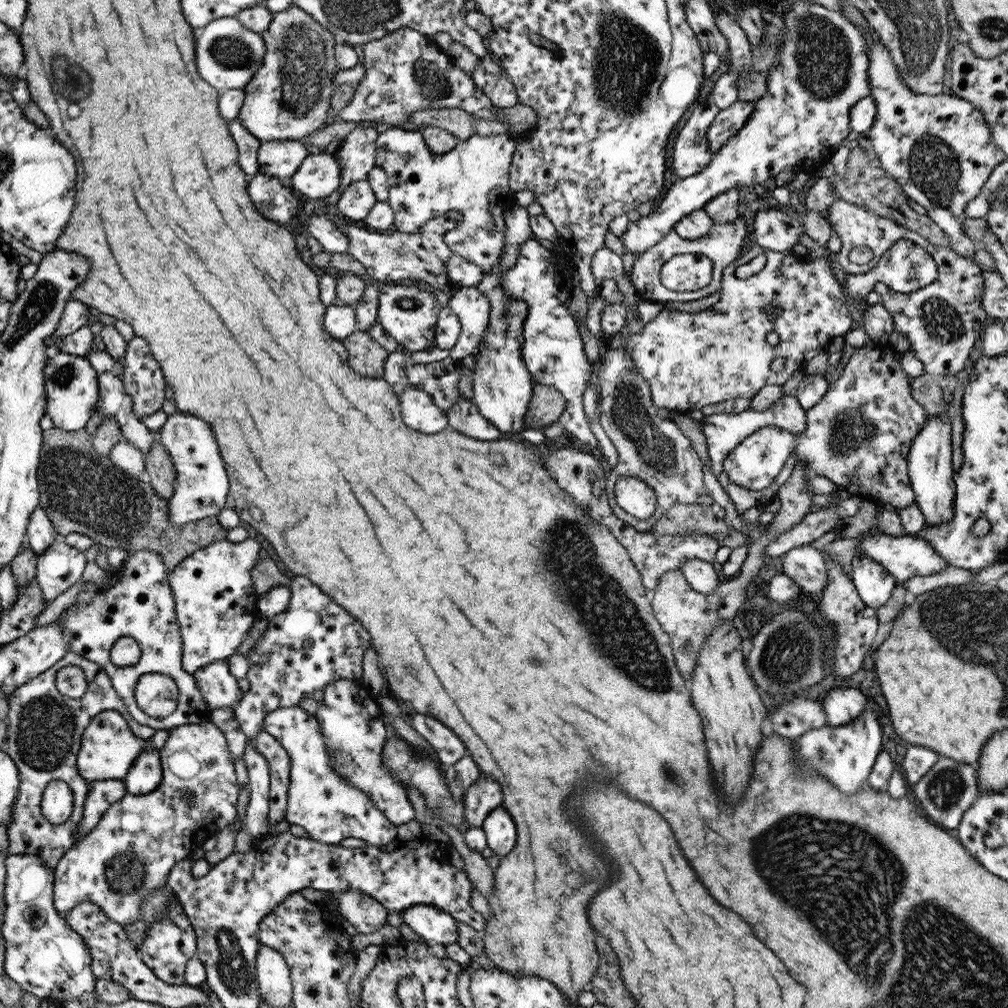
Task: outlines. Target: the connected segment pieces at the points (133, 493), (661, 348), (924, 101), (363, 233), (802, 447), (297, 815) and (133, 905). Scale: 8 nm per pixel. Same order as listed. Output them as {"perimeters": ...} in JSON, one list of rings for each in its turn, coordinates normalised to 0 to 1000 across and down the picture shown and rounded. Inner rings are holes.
{"perimeters":[[[[52,425],[43,429],[43,445],[42,445],[42,460],[39,462],[38,473],[40,480],[40,502],[47,507],[49,514],[55,525],[58,527],[61,533],[71,529],[84,530],[88,532],[92,537],[100,542],[104,542],[107,545],[121,544],[126,546],[128,552],[133,551],[133,548],[139,548],[140,546],[149,546],[155,548],[163,555],[163,559],[166,560],[167,568],[170,569],[187,552],[194,549],[196,546],[200,546],[204,542],[208,542],[213,538],[222,536],[225,534],[225,525],[222,524],[215,513],[204,513],[192,520],[187,520],[183,522],[174,522],[169,517],[169,501],[166,496],[159,494],[158,490],[155,490],[153,484],[151,484],[149,478],[142,473],[141,476],[135,476],[136,474],[128,473],[121,466],[117,466],[115,462],[112,462],[110,454],[108,452],[97,452],[91,444],[92,435],[89,433],[87,427],[77,427],[73,429],[65,429],[65,427],[60,427],[60,425]]],[[[895,237],[892,238],[889,242],[885,243],[873,257],[873,260],[861,270],[858,271],[851,271],[851,272],[842,272],[839,273],[838,279],[833,281],[829,277],[829,272],[827,271],[827,267],[823,263],[824,258],[821,255],[791,255],[788,254],[786,250],[782,252],[778,252],[777,250],[770,250],[767,248],[762,248],[761,246],[756,246],[755,244],[748,244],[743,247],[740,251],[731,256],[728,260],[725,260],[716,270],[714,270],[714,274],[712,274],[712,270],[708,270],[708,262],[706,265],[706,278],[704,278],[704,282],[696,286],[696,288],[687,288],[687,290],[671,290],[671,288],[665,288],[665,290],[669,290],[669,299],[688,299],[692,298],[697,295],[701,295],[707,291],[709,291],[712,287],[715,287],[715,295],[711,301],[707,304],[693,309],[689,311],[683,311],[680,309],[664,309],[662,306],[658,306],[655,309],[655,312],[646,317],[643,321],[640,321],[640,324],[634,329],[627,333],[621,332],[621,334],[616,334],[616,331],[621,331],[621,327],[616,328],[613,332],[607,336],[607,339],[612,343],[617,343],[619,347],[623,350],[625,357],[631,362],[631,365],[638,371],[638,374],[641,376],[645,384],[645,391],[647,392],[648,400],[655,406],[663,406],[664,408],[670,410],[681,410],[687,407],[695,407],[701,401],[712,401],[712,399],[724,397],[724,395],[746,395],[750,393],[750,390],[759,383],[769,381],[769,382],[776,382],[778,381],[785,373],[790,369],[790,367],[797,367],[799,362],[808,355],[811,351],[819,348],[821,344],[821,340],[826,334],[829,333],[836,333],[843,329],[843,325],[845,325],[845,313],[841,309],[841,299],[846,298],[847,302],[850,303],[853,300],[857,300],[857,294],[862,290],[868,288],[868,283],[872,280],[877,281],[881,286],[884,286],[887,290],[901,292],[903,290],[907,290],[909,288],[915,287],[918,284],[921,284],[924,280],[929,278],[931,274],[931,263],[929,259],[925,256],[925,253],[918,247],[915,246],[913,243],[910,243],[908,240]],[[753,252],[760,253],[760,262],[756,268],[752,271],[745,273],[740,277],[734,277],[730,275],[730,266],[732,264],[736,264],[736,262],[742,262],[744,258],[748,255],[752,254]],[[765,302],[771,302],[771,306],[773,309],[769,313],[769,316],[763,316],[763,313],[759,311],[759,306],[763,306]],[[764,329],[770,329],[773,333],[772,341],[770,343],[765,343],[760,338],[760,333],[764,331]],[[768,355],[778,355],[780,357],[780,364],[776,366],[776,368],[770,370],[764,366],[764,362]]],[[[871,41],[860,45],[862,58],[861,82],[865,86],[865,97],[869,102],[869,117],[858,134],[864,152],[871,157],[875,166],[902,194],[920,208],[920,215],[924,217],[935,230],[940,232],[942,247],[952,254],[964,259],[966,251],[972,246],[968,240],[958,234],[954,220],[959,216],[956,206],[962,198],[966,198],[984,169],[998,159],[996,150],[986,141],[981,122],[976,112],[970,109],[962,100],[945,93],[931,93],[929,95],[913,95],[907,93],[893,77],[891,66],[883,56],[881,47]]],[[[321,209],[317,212],[344,232],[346,236],[345,251],[361,263],[364,272],[371,278],[391,280],[395,276],[413,276],[413,278],[419,276],[421,280],[427,282],[427,286],[433,286],[437,290],[444,290],[444,292],[450,292],[456,286],[455,282],[444,276],[443,260],[450,252],[445,247],[445,239],[442,238],[442,233],[455,225],[457,214],[454,210],[441,210],[436,216],[419,223],[413,232],[395,229],[390,232],[365,229],[361,226],[344,223],[343,220],[336,218],[333,213],[325,213]]],[[[865,338],[849,346],[813,399],[801,407],[800,427],[796,431],[784,431],[776,430],[771,424],[758,424],[742,433],[718,456],[717,466],[723,476],[746,488],[759,486],[766,482],[782,455],[790,452],[800,465],[810,472],[822,474],[831,486],[842,487],[870,499],[885,500],[893,506],[908,499],[901,470],[901,450],[905,438],[919,423],[922,411],[905,393],[903,378],[906,375],[895,366],[893,352],[883,342]]],[[[297,700],[278,701],[265,708],[261,725],[272,730],[288,751],[284,814],[301,819],[310,832],[326,838],[337,838],[341,831],[357,831],[365,838],[377,840],[394,832],[394,818],[389,817],[373,802],[365,788],[346,777],[332,764],[324,732],[312,709]]],[[[210,716],[200,718],[183,718],[177,720],[174,723],[168,725],[168,731],[161,743],[158,744],[159,752],[161,753],[162,761],[162,774],[158,779],[158,782],[152,784],[147,788],[129,788],[115,796],[102,808],[102,812],[98,814],[98,817],[94,819],[87,826],[87,829],[83,833],[75,835],[75,837],[63,849],[59,854],[58,859],[55,862],[55,887],[54,887],[54,899],[55,903],[60,907],[65,906],[75,900],[75,897],[83,894],[89,894],[97,897],[97,900],[102,901],[103,905],[106,905],[107,911],[113,915],[117,915],[121,920],[123,918],[131,918],[131,915],[139,912],[139,900],[141,900],[141,894],[147,890],[150,885],[154,883],[160,883],[162,879],[166,877],[166,871],[170,867],[171,861],[175,859],[180,853],[188,851],[193,843],[200,840],[200,837],[208,831],[208,827],[213,827],[219,821],[231,817],[234,812],[234,798],[236,798],[236,773],[232,768],[232,754],[228,752],[227,738],[225,731]]]]}

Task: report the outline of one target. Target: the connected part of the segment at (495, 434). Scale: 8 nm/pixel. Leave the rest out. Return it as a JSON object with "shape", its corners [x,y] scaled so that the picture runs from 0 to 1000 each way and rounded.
{"shape":[[[463,396],[455,397],[443,407],[443,415],[450,428],[474,438],[492,438],[499,432],[475,410],[474,404]]]}

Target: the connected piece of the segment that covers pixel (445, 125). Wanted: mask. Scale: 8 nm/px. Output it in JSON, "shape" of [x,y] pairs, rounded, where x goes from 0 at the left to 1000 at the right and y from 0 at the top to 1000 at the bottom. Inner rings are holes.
{"shape":[[[425,106],[410,111],[404,117],[409,123],[423,123],[446,131],[455,139],[462,139],[471,134],[472,119],[467,113],[455,107],[432,108]]]}

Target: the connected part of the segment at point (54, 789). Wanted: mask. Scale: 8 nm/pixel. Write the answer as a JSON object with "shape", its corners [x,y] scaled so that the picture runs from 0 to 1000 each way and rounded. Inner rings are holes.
{"shape":[[[52,775],[43,786],[43,808],[57,818],[65,815],[70,805],[70,789],[63,775]]]}

